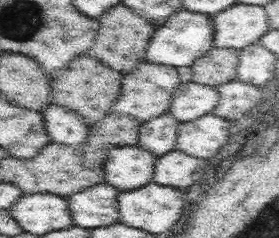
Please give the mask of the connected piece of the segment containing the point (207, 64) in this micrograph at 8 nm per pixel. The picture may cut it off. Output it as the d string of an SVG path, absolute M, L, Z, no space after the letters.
M214 47L192 66L194 75L191 81L217 88L237 80L239 57L240 50Z

